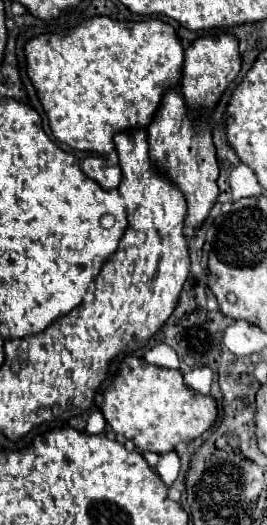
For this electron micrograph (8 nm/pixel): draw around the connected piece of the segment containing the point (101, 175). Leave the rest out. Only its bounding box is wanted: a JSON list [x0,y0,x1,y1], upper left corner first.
[81,156,121,190]

